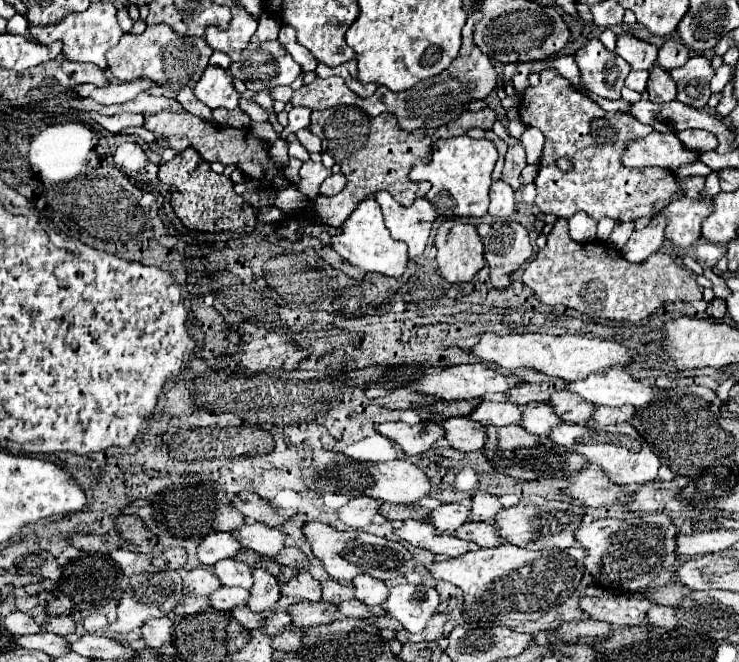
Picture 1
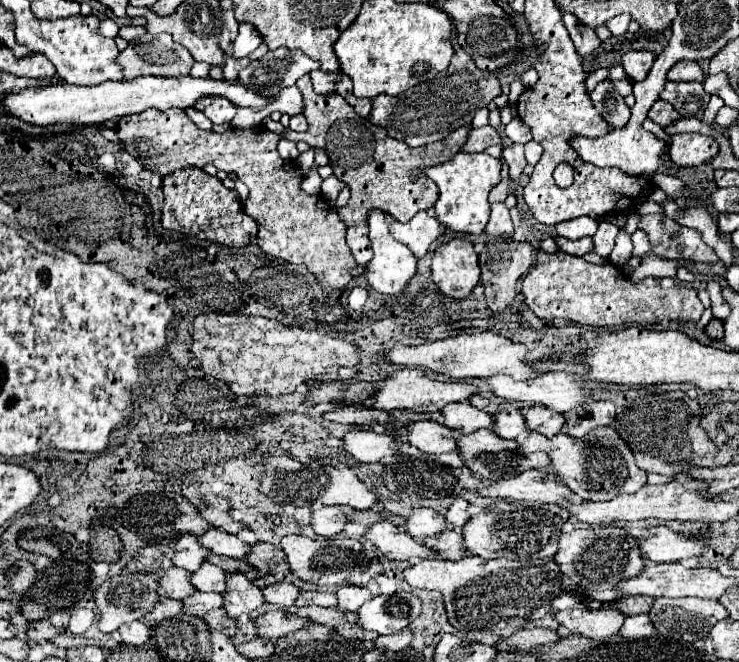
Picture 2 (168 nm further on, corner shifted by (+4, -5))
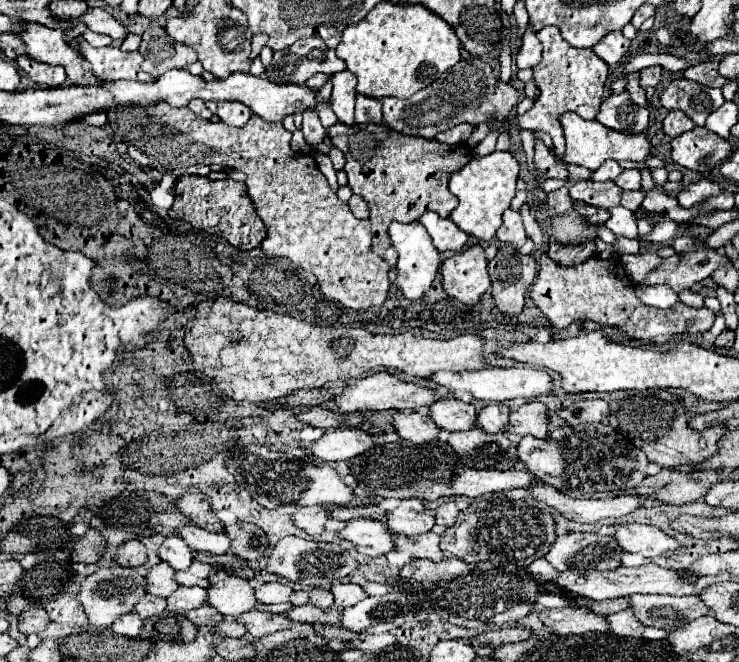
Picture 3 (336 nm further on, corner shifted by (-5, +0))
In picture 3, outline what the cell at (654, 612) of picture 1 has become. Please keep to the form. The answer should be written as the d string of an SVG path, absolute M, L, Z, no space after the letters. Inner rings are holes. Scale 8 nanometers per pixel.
M630 609L614 613L614 615L608 615L606 621L608 621L608 629L614 635L620 635L620 637L640 637L642 635L644 625L636 621L636 617L632 615Z

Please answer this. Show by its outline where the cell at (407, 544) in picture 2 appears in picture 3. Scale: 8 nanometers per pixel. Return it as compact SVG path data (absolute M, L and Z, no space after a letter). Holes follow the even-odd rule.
M372 519L348 521L346 527L338 531L338 537L350 541L358 553L370 557L386 555L394 549L392 533L380 521L372 521Z

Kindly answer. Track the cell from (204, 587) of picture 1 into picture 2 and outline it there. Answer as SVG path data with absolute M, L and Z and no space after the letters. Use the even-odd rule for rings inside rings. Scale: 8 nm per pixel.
M173 566L159 580L159 590L157 592L165 598L185 600L187 596L193 596L197 592L197 588L191 588L191 572L187 572L185 568Z

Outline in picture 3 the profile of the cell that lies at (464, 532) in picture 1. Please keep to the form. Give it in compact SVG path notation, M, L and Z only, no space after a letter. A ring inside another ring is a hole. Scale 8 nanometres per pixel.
M428 531L422 535L396 535L394 537L394 549L396 551L408 551L416 559L430 559L430 561L442 561L446 555L440 549L440 535Z

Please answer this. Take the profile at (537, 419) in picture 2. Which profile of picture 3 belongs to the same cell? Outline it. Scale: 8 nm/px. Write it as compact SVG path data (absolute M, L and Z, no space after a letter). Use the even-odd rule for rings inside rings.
M524 403L510 411L508 425L504 427L504 433L516 433L520 437L532 435L538 439L544 439L548 435L548 417L546 417L546 405L544 403Z

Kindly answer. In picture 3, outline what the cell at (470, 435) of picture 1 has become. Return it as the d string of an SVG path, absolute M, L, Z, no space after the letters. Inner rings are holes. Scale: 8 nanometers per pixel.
M394 411L390 417L390 423L400 439L406 439L410 443L428 443L438 437L438 427L432 423L428 415L416 413L416 411Z

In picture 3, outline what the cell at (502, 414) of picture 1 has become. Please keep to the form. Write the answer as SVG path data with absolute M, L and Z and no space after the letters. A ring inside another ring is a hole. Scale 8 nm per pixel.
M454 397L438 399L430 405L430 417L438 429L464 431L476 425L476 407Z

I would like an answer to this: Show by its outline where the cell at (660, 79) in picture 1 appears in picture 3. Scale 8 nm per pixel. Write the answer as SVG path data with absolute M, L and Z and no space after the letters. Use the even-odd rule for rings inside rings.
M670 111L666 115L666 119L664 119L664 133L668 137L672 137L672 139L682 135L682 133L686 133L686 131L692 131L694 127L696 125L686 115L682 115L680 111Z

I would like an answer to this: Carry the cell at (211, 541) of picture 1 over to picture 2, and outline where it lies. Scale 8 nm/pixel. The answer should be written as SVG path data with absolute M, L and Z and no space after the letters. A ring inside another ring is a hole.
M187 534L187 536L181 536L179 542L177 542L173 562L175 562L175 566L185 568L185 570L189 570L193 574L203 566L207 556L209 556L209 552L203 548L203 544L199 544L197 536Z

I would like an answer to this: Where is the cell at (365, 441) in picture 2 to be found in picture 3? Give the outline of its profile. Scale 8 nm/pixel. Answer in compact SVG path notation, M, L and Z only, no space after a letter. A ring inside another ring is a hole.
M328 429L312 447L312 455L330 463L362 455L372 447L372 437L362 429Z

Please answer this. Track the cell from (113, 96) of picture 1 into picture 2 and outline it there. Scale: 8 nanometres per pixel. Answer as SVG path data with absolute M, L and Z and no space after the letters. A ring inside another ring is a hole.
M139 76L135 80L121 82L103 82L97 86L71 86L71 84L55 84L45 88L27 88L19 94L9 94L3 98L3 106L7 114L17 116L29 124L47 126L47 124L101 124L107 120L115 120L127 114L139 114L147 108L169 110L169 108L187 108L193 106L201 96L227 96L237 106L251 106L255 110L263 108L269 100L245 88L243 84L227 82L227 80L211 80L211 78L157 78L157 76Z

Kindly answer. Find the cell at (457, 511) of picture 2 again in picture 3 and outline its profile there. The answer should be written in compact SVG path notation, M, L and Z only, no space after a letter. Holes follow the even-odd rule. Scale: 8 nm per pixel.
M452 501L440 505L434 509L434 519L436 519L436 525L442 525L442 527L452 527L454 521L456 521L456 515L458 515L458 509Z

